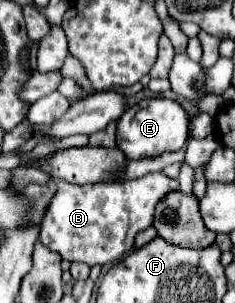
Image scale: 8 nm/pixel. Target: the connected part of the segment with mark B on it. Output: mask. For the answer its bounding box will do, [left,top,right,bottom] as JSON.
[39,171,179,267]

